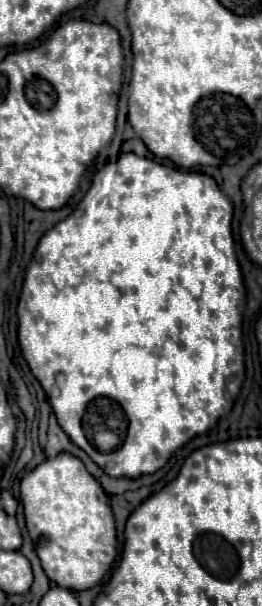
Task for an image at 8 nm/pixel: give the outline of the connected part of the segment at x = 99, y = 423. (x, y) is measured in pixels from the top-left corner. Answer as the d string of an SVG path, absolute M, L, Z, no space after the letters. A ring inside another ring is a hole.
M132 152L120 153L117 161L108 162L94 175L83 200L68 219L60 221L40 239L34 251L18 301L18 341L22 355L28 361L34 377L44 387L54 415L58 417L62 429L66 429L66 435L110 477L140 477L158 471L178 447L208 431L210 425L234 405L234 399L240 391L240 369L244 369L240 323L246 305L246 289L234 251L230 227L232 218L233 206L210 175L161 165L156 160L142 159ZM114 181L120 193L116 193L116 197L108 197Z

